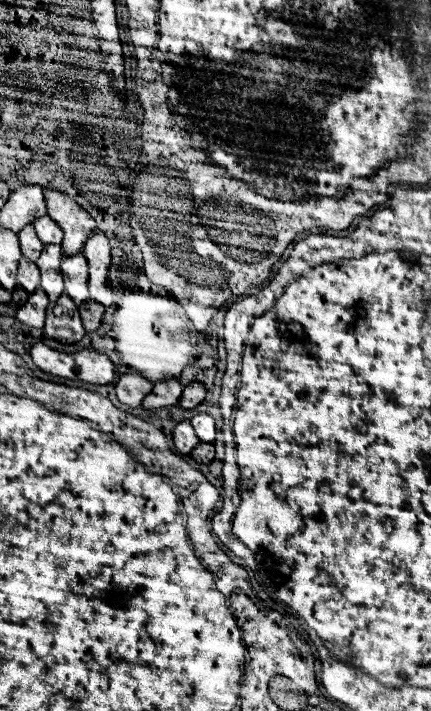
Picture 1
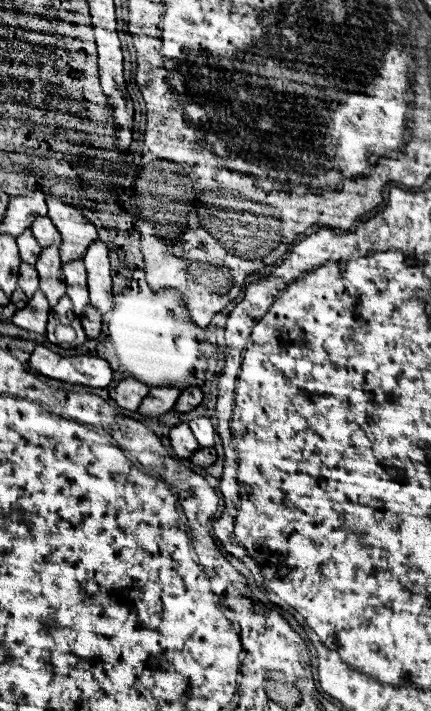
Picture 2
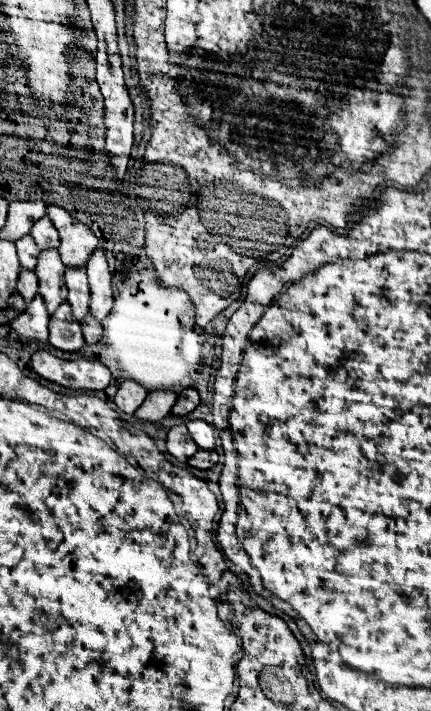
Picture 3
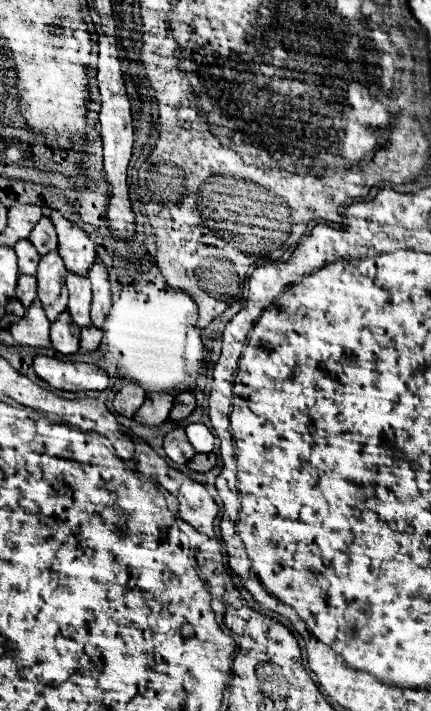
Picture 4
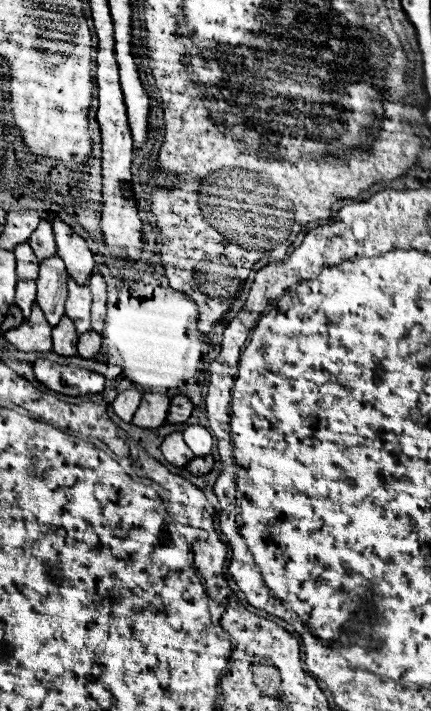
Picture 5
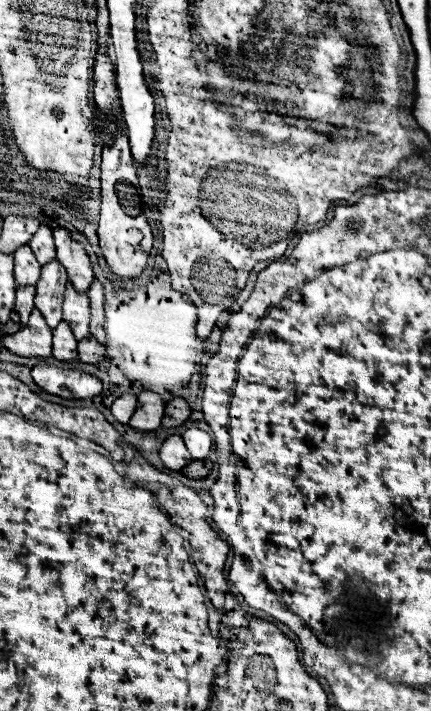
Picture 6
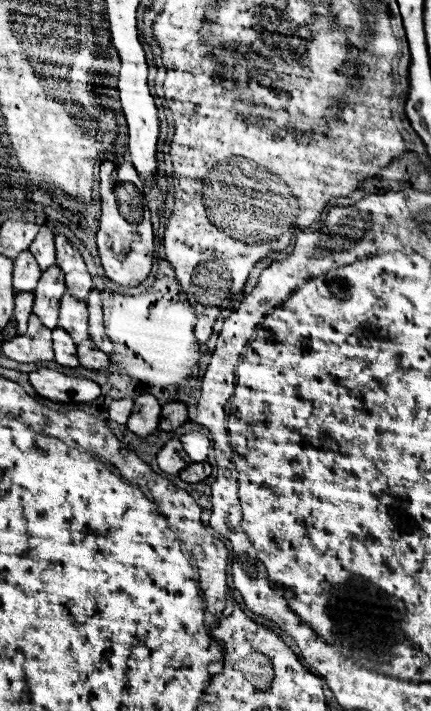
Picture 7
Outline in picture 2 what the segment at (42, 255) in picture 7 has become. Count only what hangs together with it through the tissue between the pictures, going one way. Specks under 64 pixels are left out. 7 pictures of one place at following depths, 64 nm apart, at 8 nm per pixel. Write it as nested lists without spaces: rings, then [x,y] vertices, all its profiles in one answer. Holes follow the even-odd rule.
[[[42,216],[42,220],[34,220],[34,224],[30,228],[32,228],[32,232],[34,232],[34,236],[36,236],[36,240],[42,248],[60,246],[62,236],[60,236],[60,232],[56,230],[56,226],[52,224],[52,220],[48,216]]]

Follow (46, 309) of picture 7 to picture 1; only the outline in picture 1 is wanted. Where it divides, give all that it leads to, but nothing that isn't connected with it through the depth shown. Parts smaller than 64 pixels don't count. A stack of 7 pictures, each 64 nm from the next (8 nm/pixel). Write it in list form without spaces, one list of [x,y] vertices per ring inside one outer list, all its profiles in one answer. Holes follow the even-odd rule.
[[[46,244],[40,258],[36,260],[40,268],[40,288],[48,294],[50,302],[58,300],[58,296],[64,292],[60,258],[62,258],[62,248],[58,244]]]

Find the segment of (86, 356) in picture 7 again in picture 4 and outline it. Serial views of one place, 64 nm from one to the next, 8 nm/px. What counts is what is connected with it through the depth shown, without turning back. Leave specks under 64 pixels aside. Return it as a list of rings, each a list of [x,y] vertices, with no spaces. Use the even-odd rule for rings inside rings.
[[[94,324],[82,328],[82,334],[80,334],[80,352],[92,352],[100,346],[100,340],[102,340],[102,330],[96,328]]]

